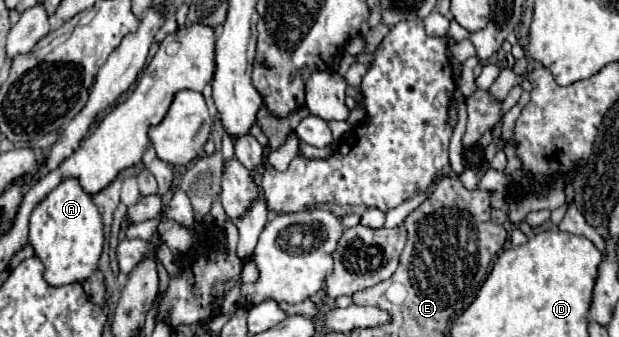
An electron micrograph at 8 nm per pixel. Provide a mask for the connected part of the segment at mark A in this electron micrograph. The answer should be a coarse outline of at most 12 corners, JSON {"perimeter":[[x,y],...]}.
{"perimeter":[[74,177],[34,207],[28,241],[54,287],[94,273],[102,217]]}

